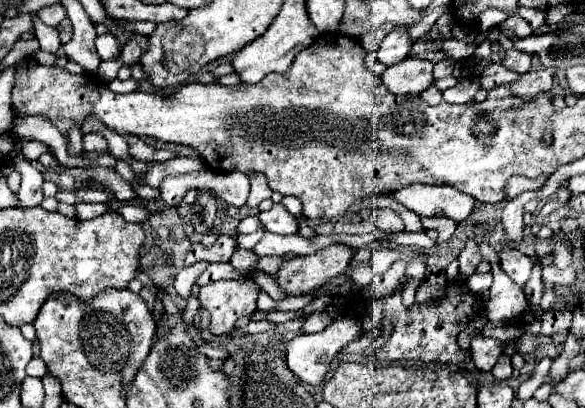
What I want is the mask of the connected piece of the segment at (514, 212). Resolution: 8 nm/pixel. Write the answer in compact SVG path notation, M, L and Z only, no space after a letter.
M524 191L512 199L506 199L504 201L504 207L502 207L502 223L504 223L504 229L506 229L506 239L508 243L520 243L524 233L524 221L522 221L522 215L524 215L524 205L534 199L534 191Z

